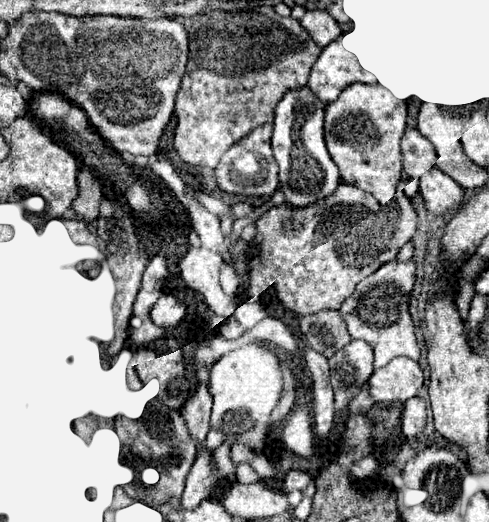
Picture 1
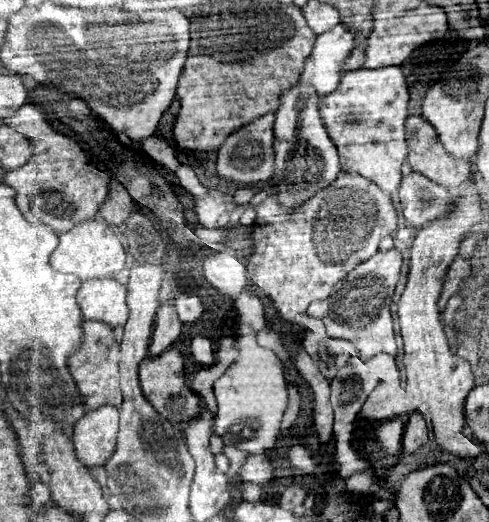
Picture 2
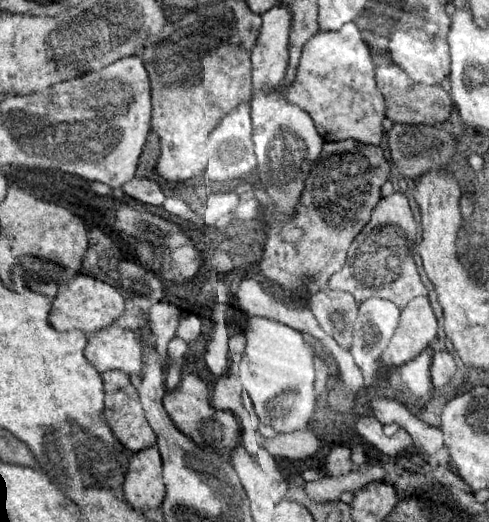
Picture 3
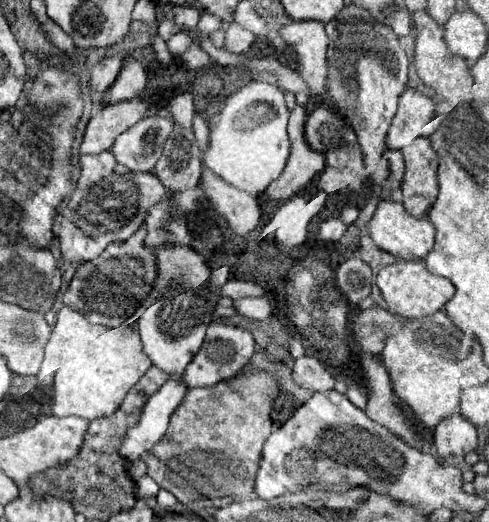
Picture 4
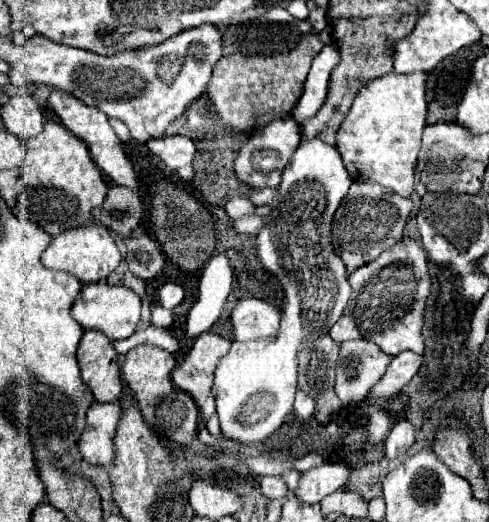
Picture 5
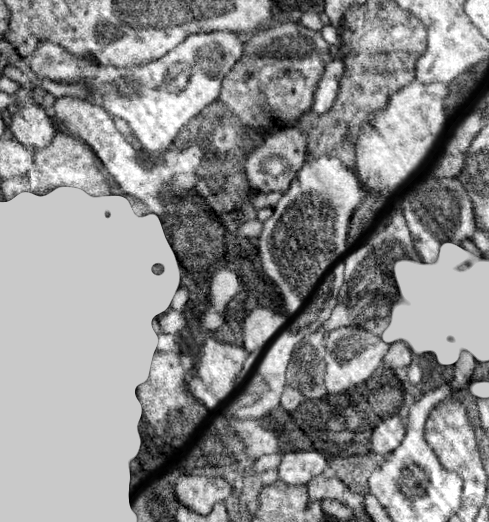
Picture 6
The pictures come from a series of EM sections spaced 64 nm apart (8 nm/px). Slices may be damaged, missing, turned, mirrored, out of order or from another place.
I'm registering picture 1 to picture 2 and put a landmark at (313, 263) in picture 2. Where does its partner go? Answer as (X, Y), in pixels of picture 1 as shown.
(337, 263)

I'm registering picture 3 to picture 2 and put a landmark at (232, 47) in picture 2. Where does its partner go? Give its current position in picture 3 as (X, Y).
(188, 74)

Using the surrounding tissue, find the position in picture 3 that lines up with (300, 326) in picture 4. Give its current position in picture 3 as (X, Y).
(175, 226)

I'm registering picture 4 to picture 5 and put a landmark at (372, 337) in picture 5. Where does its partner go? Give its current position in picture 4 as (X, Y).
(120, 173)

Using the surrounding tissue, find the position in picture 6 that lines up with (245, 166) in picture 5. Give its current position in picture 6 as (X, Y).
(252, 172)

